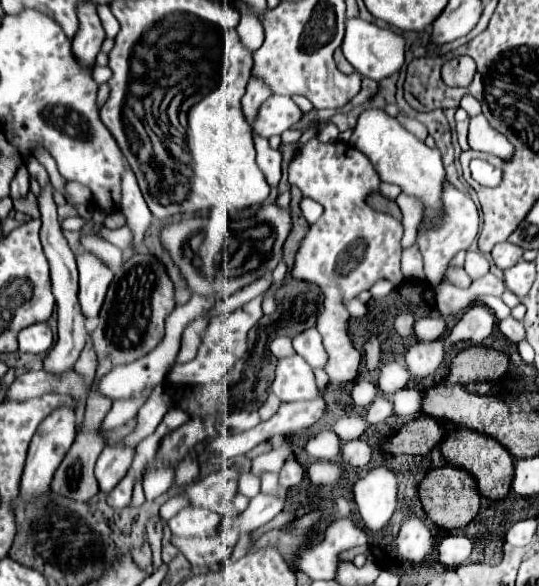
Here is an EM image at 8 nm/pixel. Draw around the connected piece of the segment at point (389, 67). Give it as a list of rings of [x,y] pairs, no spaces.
[[[360,17],[346,19],[346,35],[342,41],[344,57],[352,63],[352,67],[370,79],[386,79],[394,75],[404,65],[404,39],[390,29],[382,29],[370,21]]]

